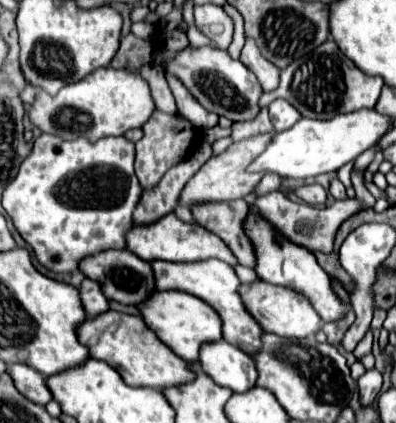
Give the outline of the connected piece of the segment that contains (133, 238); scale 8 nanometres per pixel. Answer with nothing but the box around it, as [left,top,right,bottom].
[126,213,238,267]

